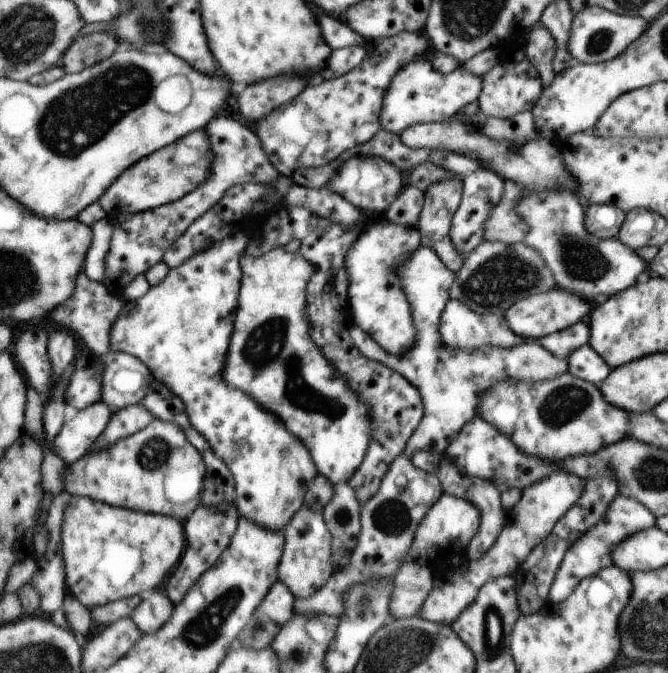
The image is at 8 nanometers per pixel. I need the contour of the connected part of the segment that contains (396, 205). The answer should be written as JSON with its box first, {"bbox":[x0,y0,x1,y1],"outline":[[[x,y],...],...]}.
{"bbox":[382,185,424,227],"outline":[[[405,185],[396,199],[386,208],[382,216],[393,224],[403,227],[415,226],[423,210],[424,193],[420,189]]]}

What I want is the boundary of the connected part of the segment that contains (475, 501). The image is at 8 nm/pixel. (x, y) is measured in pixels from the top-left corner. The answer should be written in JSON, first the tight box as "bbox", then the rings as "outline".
{"bbox":[411,450,506,561],"outline":[[[433,450],[433,452],[416,452],[413,458],[411,458],[411,464],[423,472],[433,474],[439,481],[443,493],[470,501],[480,511],[479,530],[472,536],[472,540],[469,542],[464,556],[465,560],[469,561],[476,561],[480,556],[483,556],[487,550],[494,545],[495,539],[498,537],[498,534],[505,524],[506,512],[502,509],[500,503],[501,492],[486,480],[481,480],[480,478],[462,473],[461,470],[451,462],[451,459],[445,452],[438,453],[435,450]]]}

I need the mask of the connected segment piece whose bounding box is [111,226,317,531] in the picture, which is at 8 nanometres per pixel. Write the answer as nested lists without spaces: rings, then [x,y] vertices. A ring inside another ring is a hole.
[[[237,226],[231,236],[195,254],[181,266],[169,270],[164,280],[151,287],[143,298],[125,301],[122,313],[112,330],[112,350],[115,353],[131,353],[145,361],[155,380],[163,383],[170,393],[183,401],[187,409],[189,426],[204,437],[215,455],[224,461],[232,473],[235,480],[235,498],[232,503],[239,516],[246,521],[255,522],[262,529],[282,531],[291,522],[292,516],[303,506],[305,486],[317,472],[305,448],[297,444],[299,440],[293,438],[283,428],[283,424],[279,424],[279,420],[273,414],[269,414],[269,410],[265,412],[261,404],[257,406],[255,398],[251,398],[244,390],[235,390],[227,386],[221,376],[241,276],[238,260],[246,244],[247,238]],[[291,474],[293,488],[289,488]],[[273,488],[281,488],[283,494],[275,494]]]

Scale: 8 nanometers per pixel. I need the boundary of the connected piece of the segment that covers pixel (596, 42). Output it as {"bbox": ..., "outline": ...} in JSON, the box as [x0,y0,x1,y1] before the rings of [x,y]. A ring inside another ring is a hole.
{"bbox":[568,7,648,64],"outline":[[[585,7],[572,15],[571,28],[568,34],[568,53],[577,61],[585,64],[607,62],[623,51],[629,44],[639,39],[648,27],[648,21],[641,17],[621,16],[601,7]]]}

